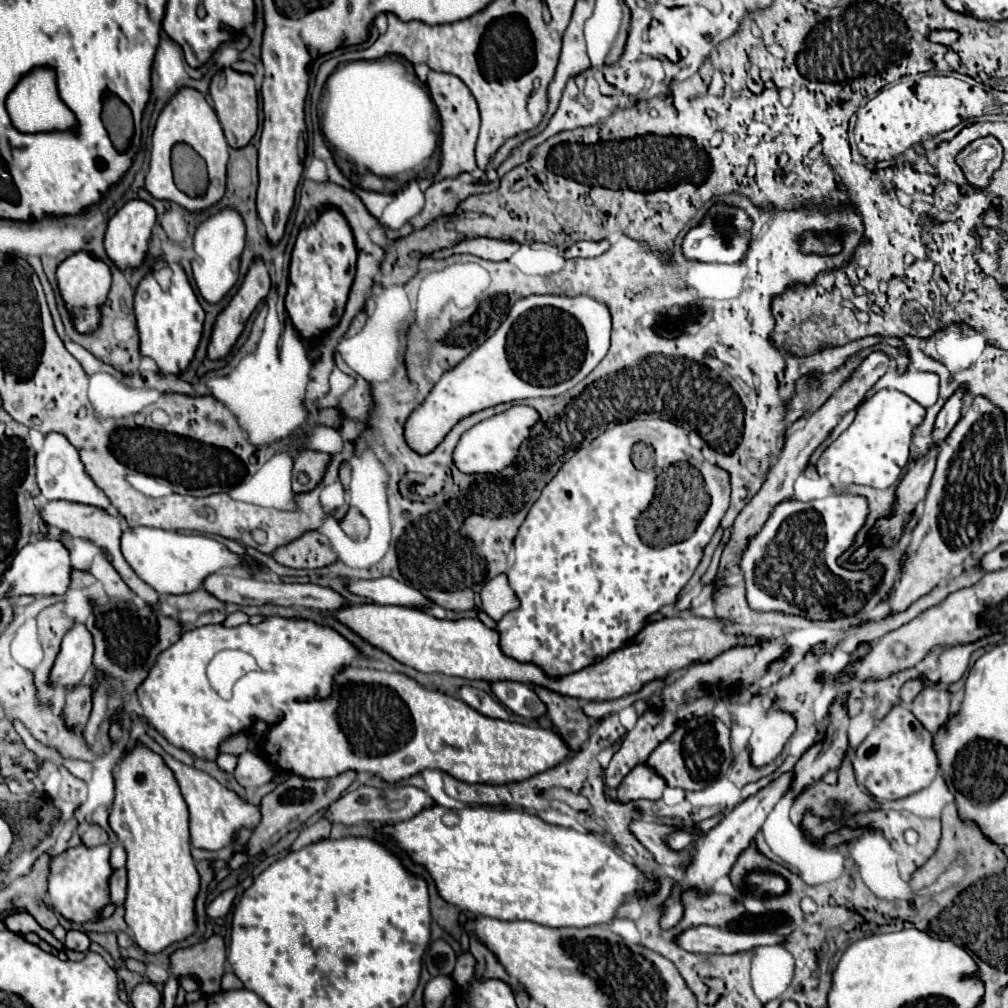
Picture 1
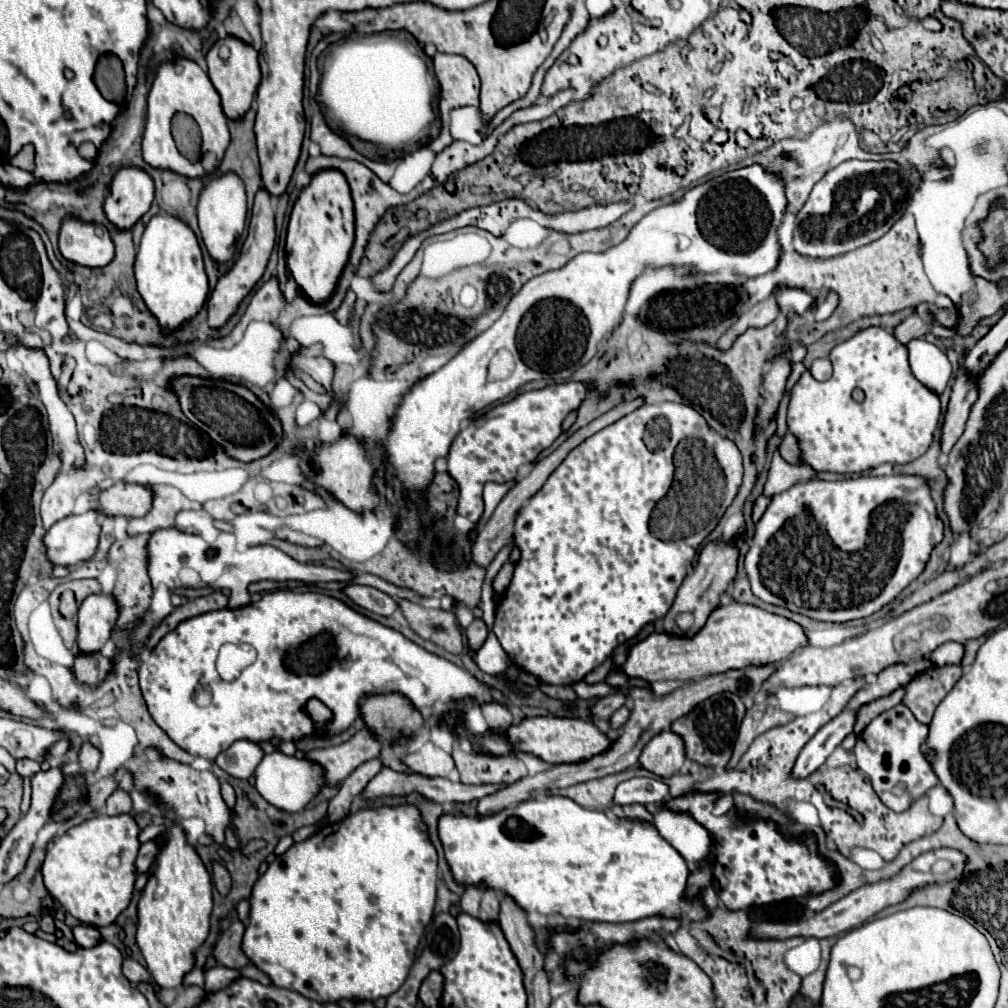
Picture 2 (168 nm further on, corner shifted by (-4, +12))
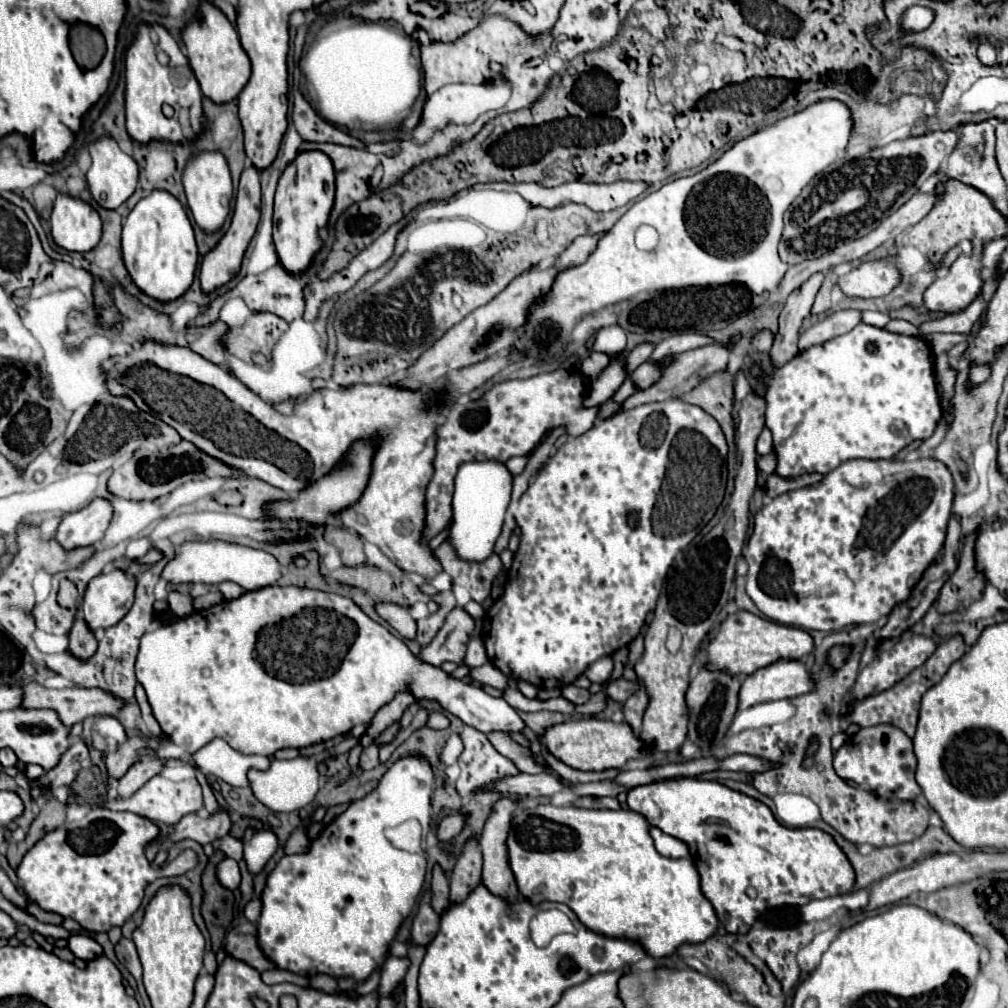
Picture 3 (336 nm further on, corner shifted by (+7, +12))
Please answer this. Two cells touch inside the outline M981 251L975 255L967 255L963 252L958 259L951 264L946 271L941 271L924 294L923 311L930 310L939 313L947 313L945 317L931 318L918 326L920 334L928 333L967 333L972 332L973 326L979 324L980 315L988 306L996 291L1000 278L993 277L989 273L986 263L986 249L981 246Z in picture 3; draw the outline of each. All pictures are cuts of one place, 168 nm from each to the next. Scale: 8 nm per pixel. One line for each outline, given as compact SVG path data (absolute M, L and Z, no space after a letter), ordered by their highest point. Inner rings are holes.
M981 246L981 251L975 255L967 255L963 252L958 259L951 264L946 271L941 271L933 281L924 294L923 311L930 310L939 313L956 315L965 311L971 302L975 300L981 293L983 284L985 284L984 270L987 268L986 263L986 249Z
M989 268L984 270L985 284L983 284L981 293L965 311L956 315L945 315L945 317L931 318L924 321L918 326L920 334L928 333L967 333L972 332L973 326L979 324L980 315L988 306L988 302L992 299L994 291L996 291L1000 278L993 277L989 273Z

